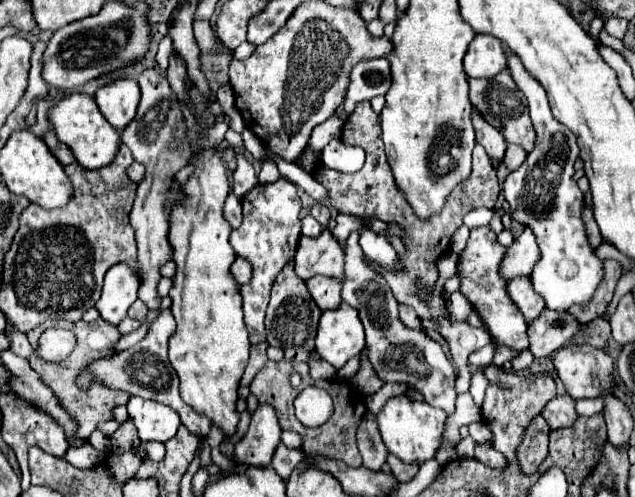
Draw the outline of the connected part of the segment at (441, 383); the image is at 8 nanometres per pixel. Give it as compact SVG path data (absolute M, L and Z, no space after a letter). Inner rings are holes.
M351 232L344 244L345 276L341 282L343 302L357 308L361 322L365 326L365 338L369 348L369 360L385 382L407 382L415 390L423 392L425 402L437 406L451 416L455 412L455 370L447 360L443 348L419 330L405 328L397 318L397 300L391 294L389 284L381 274L371 270L363 260L363 250L359 246L359 234Z

